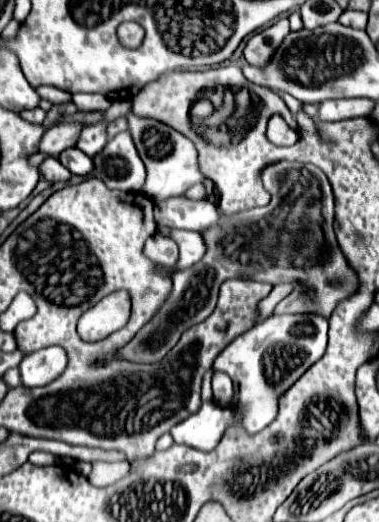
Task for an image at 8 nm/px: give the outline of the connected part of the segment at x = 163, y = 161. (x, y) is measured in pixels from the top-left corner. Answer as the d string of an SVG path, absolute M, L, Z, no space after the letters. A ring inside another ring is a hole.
M129 111L125 117L129 121L129 133L139 151L139 157L147 167L147 181L141 189L143 195L151 197L151 201L165 201L169 197L179 197L189 187L205 181L205 175L199 169L197 149L185 135L157 119L137 117L133 111Z

